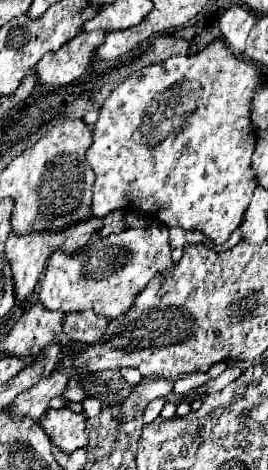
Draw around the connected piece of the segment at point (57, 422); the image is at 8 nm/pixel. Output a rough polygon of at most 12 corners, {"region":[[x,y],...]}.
{"region":[[68,407],[40,417],[66,453],[88,445],[86,417]]}

